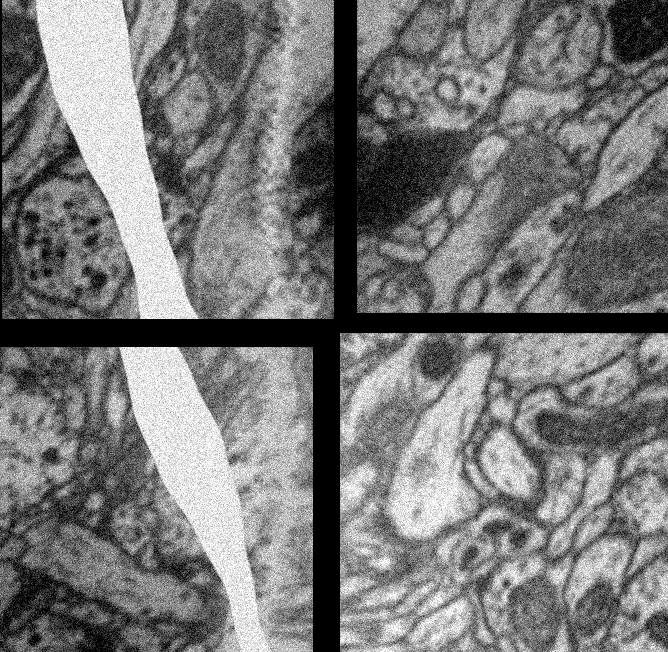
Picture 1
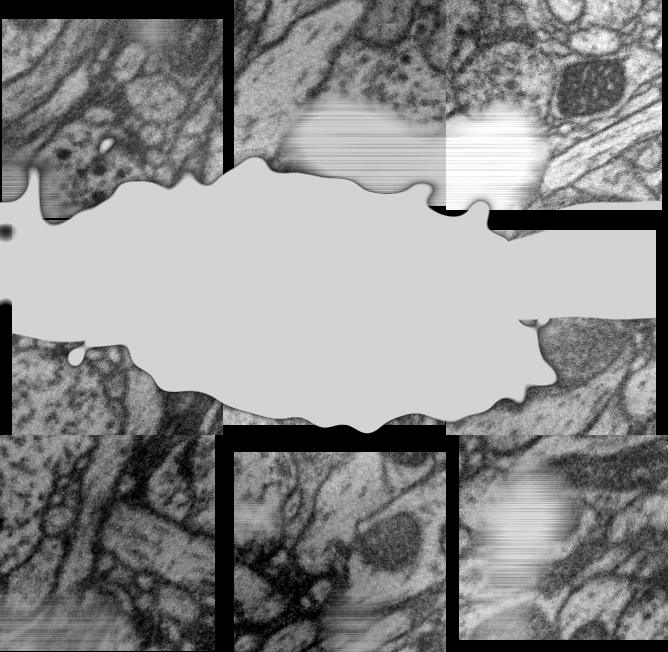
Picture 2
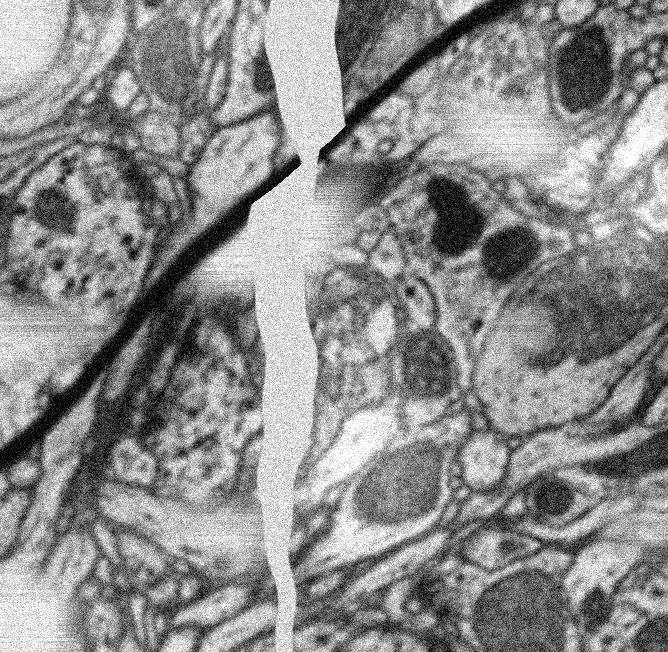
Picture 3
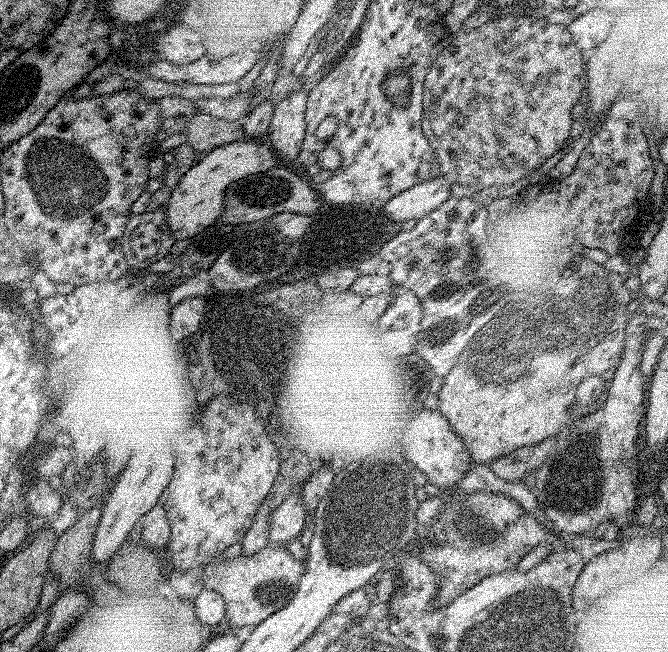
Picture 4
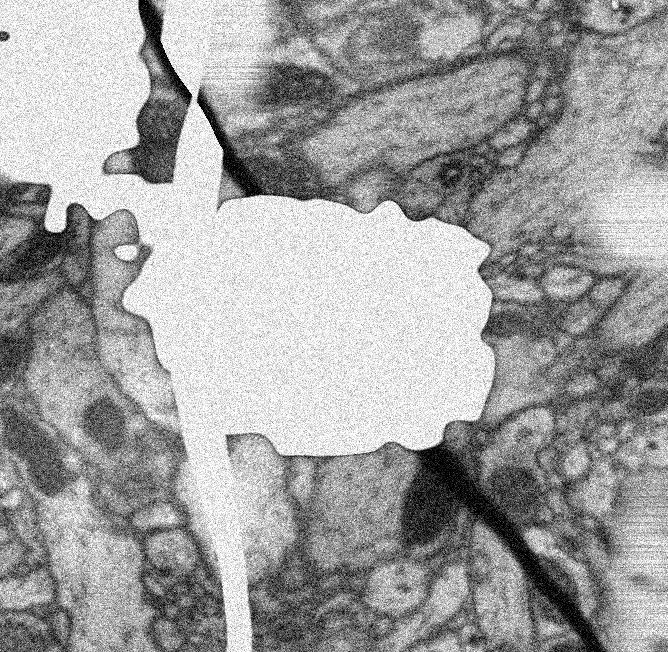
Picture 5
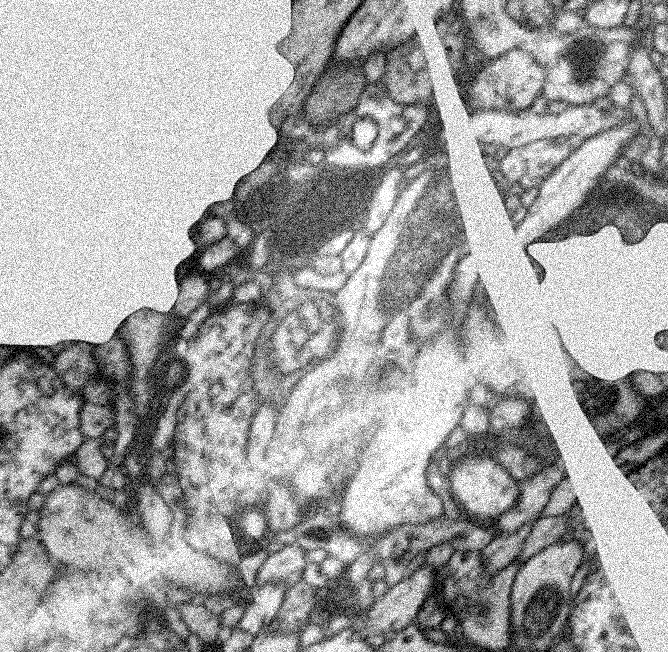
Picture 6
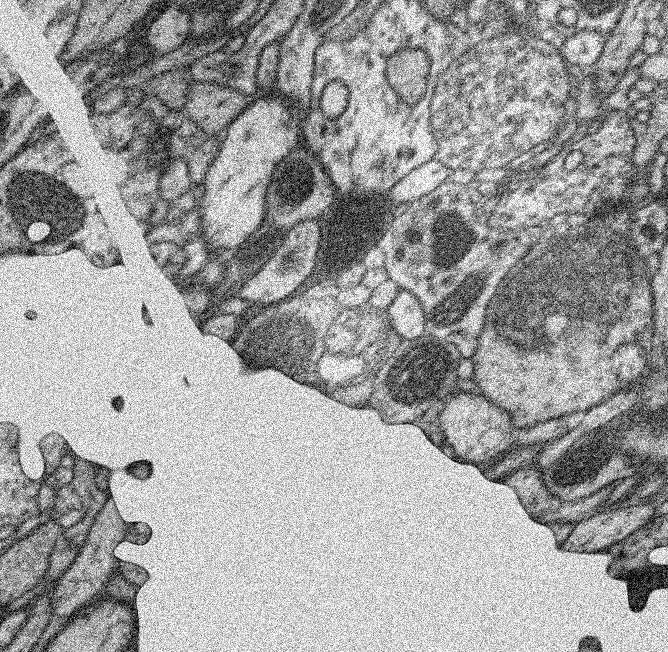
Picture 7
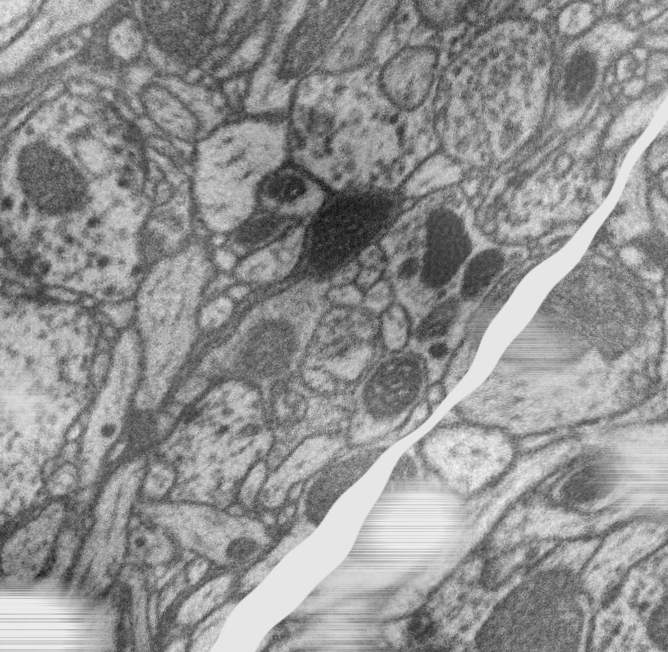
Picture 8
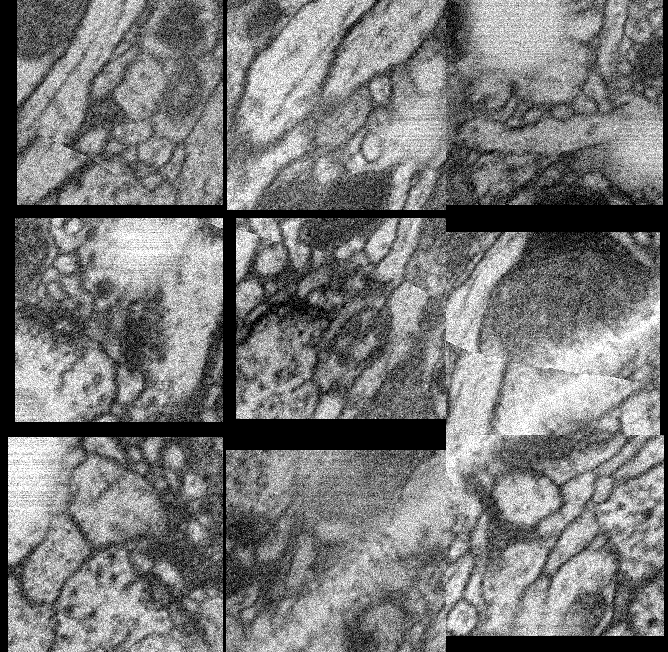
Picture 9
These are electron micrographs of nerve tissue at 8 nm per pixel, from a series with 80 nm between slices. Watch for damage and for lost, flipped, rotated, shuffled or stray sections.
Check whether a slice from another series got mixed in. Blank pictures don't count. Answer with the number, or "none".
5

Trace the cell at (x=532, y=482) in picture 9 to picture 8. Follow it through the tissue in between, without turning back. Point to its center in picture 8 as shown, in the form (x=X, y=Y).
(x=467, y=455)

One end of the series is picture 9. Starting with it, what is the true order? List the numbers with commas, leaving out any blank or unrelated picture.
9, 6, 1, 2, 3, 8, 7, 4

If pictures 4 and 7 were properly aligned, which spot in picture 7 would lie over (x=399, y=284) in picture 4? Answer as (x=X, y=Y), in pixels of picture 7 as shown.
(x=392, y=275)

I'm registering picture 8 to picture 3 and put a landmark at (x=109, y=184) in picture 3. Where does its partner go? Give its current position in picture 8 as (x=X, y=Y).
(x=105, y=151)

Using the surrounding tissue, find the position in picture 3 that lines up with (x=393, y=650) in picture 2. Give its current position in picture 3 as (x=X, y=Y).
(x=394, y=590)

